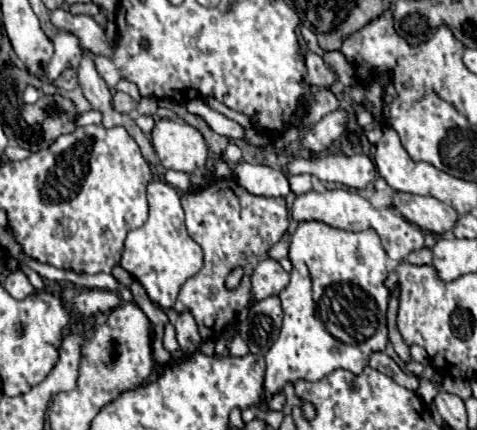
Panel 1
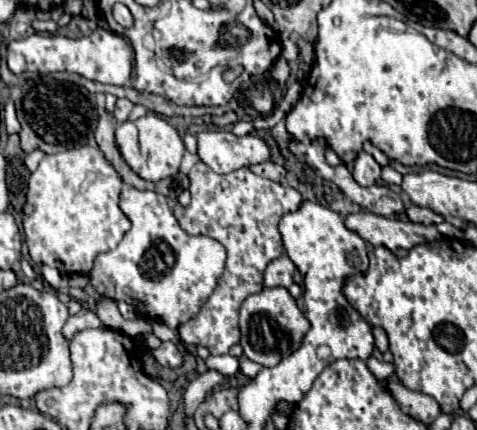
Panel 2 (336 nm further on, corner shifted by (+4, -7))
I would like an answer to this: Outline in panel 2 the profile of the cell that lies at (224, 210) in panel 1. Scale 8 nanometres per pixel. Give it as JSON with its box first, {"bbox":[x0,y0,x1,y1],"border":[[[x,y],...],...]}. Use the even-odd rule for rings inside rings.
{"bbox":[175,163,301,355],"border":[[[195,163],[191,173],[191,205],[175,207],[175,217],[179,225],[191,235],[207,235],[217,239],[227,249],[227,265],[225,273],[219,279],[213,295],[207,299],[203,309],[183,323],[177,331],[183,343],[187,345],[203,345],[211,355],[223,355],[231,345],[239,343],[239,307],[251,295],[263,289],[263,271],[267,263],[281,257],[285,253],[281,235],[277,231],[279,219],[295,211],[301,205],[299,191],[283,187],[271,179],[259,177],[251,173],[249,167],[241,167],[233,173],[219,175],[211,171],[205,163]]]}

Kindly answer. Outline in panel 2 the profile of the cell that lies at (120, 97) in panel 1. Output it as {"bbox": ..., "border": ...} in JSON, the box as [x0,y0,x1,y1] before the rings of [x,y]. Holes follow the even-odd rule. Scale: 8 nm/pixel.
{"bbox":[113,99,133,121],"border":[[[117,99],[117,105],[115,105],[113,113],[115,113],[117,121],[127,121],[131,109],[133,109],[133,103],[129,99]]]}

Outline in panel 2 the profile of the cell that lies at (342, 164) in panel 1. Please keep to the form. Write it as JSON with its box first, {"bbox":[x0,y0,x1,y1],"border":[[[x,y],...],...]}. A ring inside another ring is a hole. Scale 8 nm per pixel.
{"bbox":[353,153,381,185],"border":[[[359,153],[357,161],[355,161],[355,167],[353,167],[353,179],[359,183],[359,185],[373,185],[381,179],[381,167],[379,163],[369,155],[369,153]]]}

